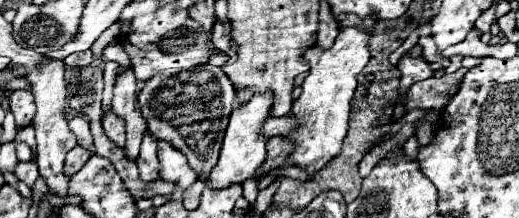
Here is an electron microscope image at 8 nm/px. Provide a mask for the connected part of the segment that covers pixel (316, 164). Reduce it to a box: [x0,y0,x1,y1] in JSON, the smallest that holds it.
[284,27,370,181]

